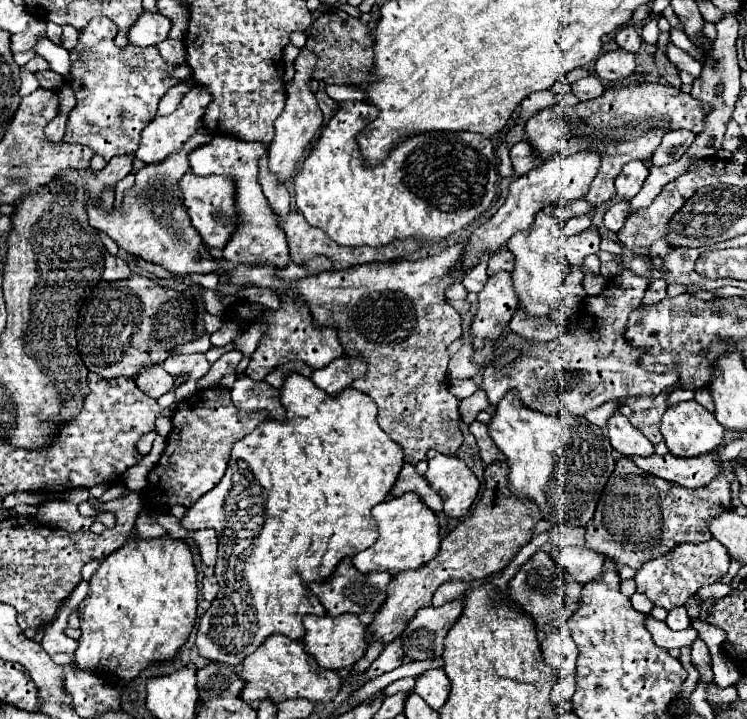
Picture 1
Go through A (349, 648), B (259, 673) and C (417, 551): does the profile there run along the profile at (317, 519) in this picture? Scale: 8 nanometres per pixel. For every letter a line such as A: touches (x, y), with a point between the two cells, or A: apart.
A: touches (303, 618)
B: touches (263, 640)
C: touches (376, 529)

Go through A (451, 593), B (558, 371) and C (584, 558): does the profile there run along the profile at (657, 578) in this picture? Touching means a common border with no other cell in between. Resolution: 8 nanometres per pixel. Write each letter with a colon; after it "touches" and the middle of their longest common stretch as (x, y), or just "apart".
A: apart
B: apart
C: apart

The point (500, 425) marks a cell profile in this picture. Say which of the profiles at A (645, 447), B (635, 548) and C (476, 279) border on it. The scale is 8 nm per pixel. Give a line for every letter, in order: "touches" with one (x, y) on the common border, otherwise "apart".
A: touches (609, 442)
B: touches (601, 493)
C: apart

